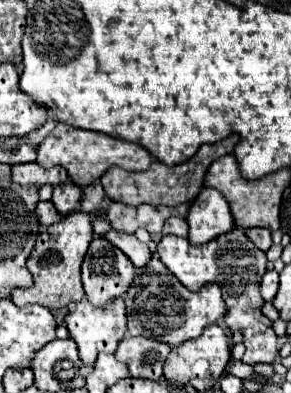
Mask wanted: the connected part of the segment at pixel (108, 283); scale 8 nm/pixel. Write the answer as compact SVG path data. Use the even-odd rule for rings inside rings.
M102 237L92 239L82 263L82 283L90 303L102 307L122 297L134 275L134 265L120 249Z

